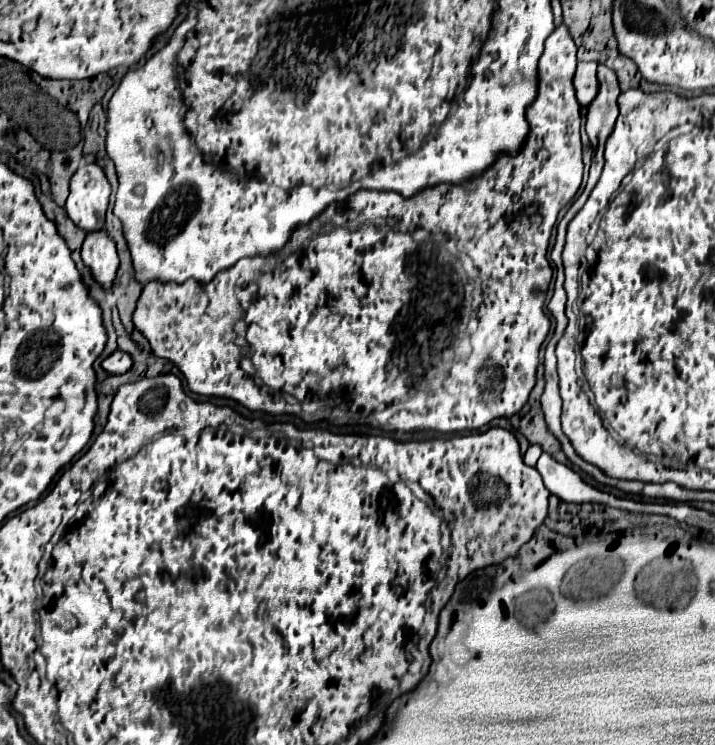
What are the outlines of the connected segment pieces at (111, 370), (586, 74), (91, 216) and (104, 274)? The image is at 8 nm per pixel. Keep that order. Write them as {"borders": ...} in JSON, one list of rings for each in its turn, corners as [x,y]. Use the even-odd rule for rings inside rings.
{"borders":[[[[120,350],[112,352],[112,354],[102,362],[102,368],[104,368],[108,374],[124,374],[124,372],[130,370],[130,366],[132,366],[130,354],[120,352]]],[[[580,62],[576,68],[576,98],[580,102],[580,106],[588,106],[596,94],[598,94],[598,76],[596,76],[598,64],[596,62]]],[[[82,164],[70,182],[66,212],[84,232],[104,230],[110,184],[98,164]]],[[[96,232],[96,236],[86,236],[82,246],[82,262],[90,268],[92,278],[104,288],[110,290],[118,272],[116,244],[108,240],[108,232]]]]}

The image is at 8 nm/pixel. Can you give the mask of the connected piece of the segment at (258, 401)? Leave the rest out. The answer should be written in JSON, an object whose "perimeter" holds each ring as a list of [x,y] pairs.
{"perimeter":[[[224,270],[224,272],[218,272],[218,276],[214,276],[208,284],[198,284],[192,280],[184,282],[184,284],[160,282],[160,280],[152,280],[148,284],[144,284],[142,294],[138,298],[138,306],[132,314],[132,322],[134,322],[136,330],[146,336],[146,340],[150,342],[152,352],[156,356],[166,358],[180,368],[180,372],[188,380],[188,388],[192,392],[196,392],[200,396],[216,396],[216,398],[236,400],[250,412],[266,412],[270,416],[278,416],[278,414],[288,414],[288,410],[292,410],[290,414],[298,416],[300,414],[298,404],[288,404],[286,400],[282,400],[279,393],[270,396],[268,392],[262,392],[256,386],[256,382],[240,370],[240,348],[234,344],[236,334],[232,330],[234,322],[242,318],[240,310],[242,310],[240,304],[232,304],[232,272]]]}

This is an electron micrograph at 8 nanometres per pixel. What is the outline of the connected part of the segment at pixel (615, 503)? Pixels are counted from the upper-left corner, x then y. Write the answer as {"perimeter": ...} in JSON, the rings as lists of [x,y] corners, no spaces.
{"perimeter":[[[542,452],[536,470],[542,474],[546,488],[562,498],[564,502],[576,502],[576,504],[584,504],[584,502],[598,502],[598,504],[608,504],[612,508],[622,508],[622,510],[634,510],[634,502],[624,500],[624,498],[616,498],[610,496],[606,492],[600,492],[592,486],[588,486],[574,470],[570,470],[564,464],[558,464],[550,454]]]}

